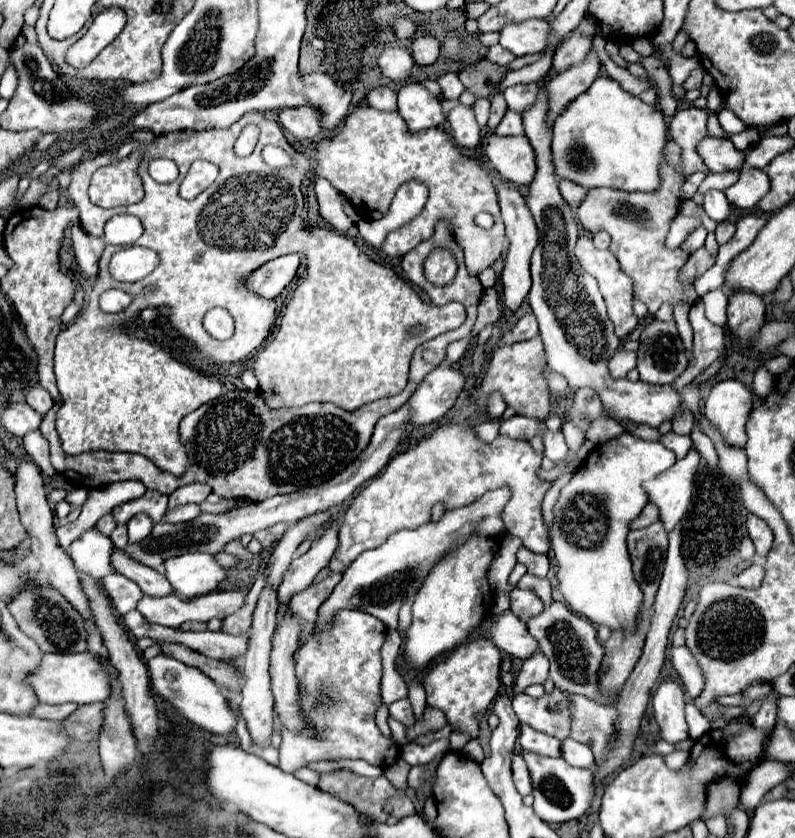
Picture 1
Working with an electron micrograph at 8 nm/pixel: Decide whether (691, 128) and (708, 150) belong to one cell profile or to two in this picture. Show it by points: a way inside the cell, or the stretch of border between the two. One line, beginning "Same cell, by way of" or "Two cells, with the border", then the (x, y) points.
Two cells, with the border (708, 134), (707, 137), (703, 137), (698, 142), (696, 150), (698, 158), (702, 159), (702, 162), (709, 168), (710, 172)

